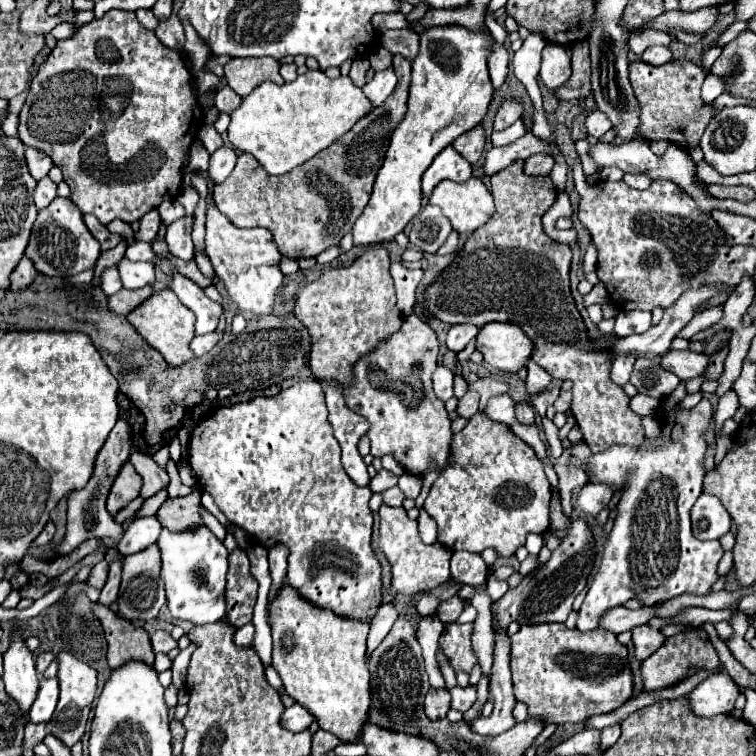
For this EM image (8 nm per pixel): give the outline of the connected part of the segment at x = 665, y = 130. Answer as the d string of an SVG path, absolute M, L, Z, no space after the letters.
M685 58L671 60L663 66L647 66L645 62L629 64L629 80L635 90L641 116L637 126L637 138L645 142L667 140L683 148L685 152L699 146L699 140L707 128L707 124L715 118L717 110L713 104L701 100L701 86L707 78L707 72Z

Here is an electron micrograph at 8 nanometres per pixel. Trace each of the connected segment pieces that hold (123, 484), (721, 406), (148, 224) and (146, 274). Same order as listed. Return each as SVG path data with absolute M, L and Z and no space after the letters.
M127 460L121 466L121 470L109 490L109 496L107 496L109 514L117 514L123 506L127 506L133 498L137 498L139 486L141 486L141 478L139 478L137 470L133 468L133 464Z
M729 390L723 398L719 398L719 404L717 404L717 410L713 414L713 424L715 424L715 438L721 436L721 428L723 428L723 422L727 418L733 418L733 414L737 412L739 408L739 400L735 396L735 390Z
M151 210L145 218L141 218L141 228L139 228L139 238L143 242L151 242L155 236L157 236L157 230L159 230L159 212L157 210Z
M123 258L117 270L121 274L123 288L129 288L129 290L151 286L155 282L155 266L151 262L131 262Z

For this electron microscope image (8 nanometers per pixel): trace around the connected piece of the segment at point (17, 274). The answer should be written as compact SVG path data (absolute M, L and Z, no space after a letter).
M23 256L10 276L10 290L17 292L27 288L34 281L37 273L33 262L28 257Z

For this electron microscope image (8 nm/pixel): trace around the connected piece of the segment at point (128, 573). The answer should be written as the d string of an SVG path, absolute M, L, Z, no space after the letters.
M151 544L143 552L131 554L123 560L123 582L117 604L121 616L131 622L153 620L159 614L161 606L165 604L165 586L161 580L161 552L157 544Z

